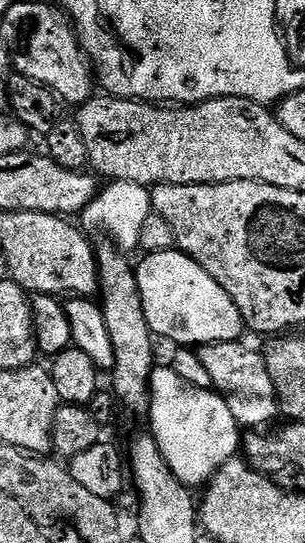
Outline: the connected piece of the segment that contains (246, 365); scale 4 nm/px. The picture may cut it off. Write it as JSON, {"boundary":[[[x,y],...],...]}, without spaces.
{"boundary":[[[239,340],[224,344],[205,344],[198,349],[205,370],[209,370],[211,388],[220,393],[223,400],[233,410],[233,418],[247,430],[263,430],[280,415],[279,395],[269,374],[266,355]]]}

